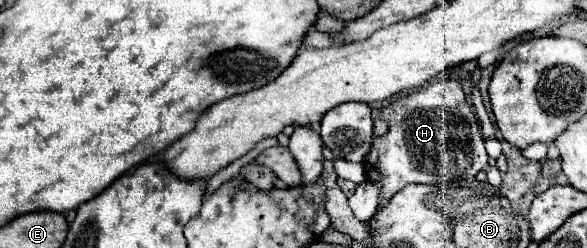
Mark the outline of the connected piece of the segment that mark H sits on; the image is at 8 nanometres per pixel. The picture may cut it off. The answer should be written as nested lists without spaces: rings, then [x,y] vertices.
[[[441,80],[431,86],[425,86],[417,92],[411,92],[397,102],[391,102],[379,114],[385,122],[389,122],[389,130],[385,136],[373,136],[371,150],[365,156],[365,172],[367,178],[381,184],[379,192],[379,208],[383,208],[401,188],[407,184],[437,184],[437,182],[459,182],[477,176],[487,166],[487,152],[481,136],[479,122],[465,100],[463,88],[455,80]]]

